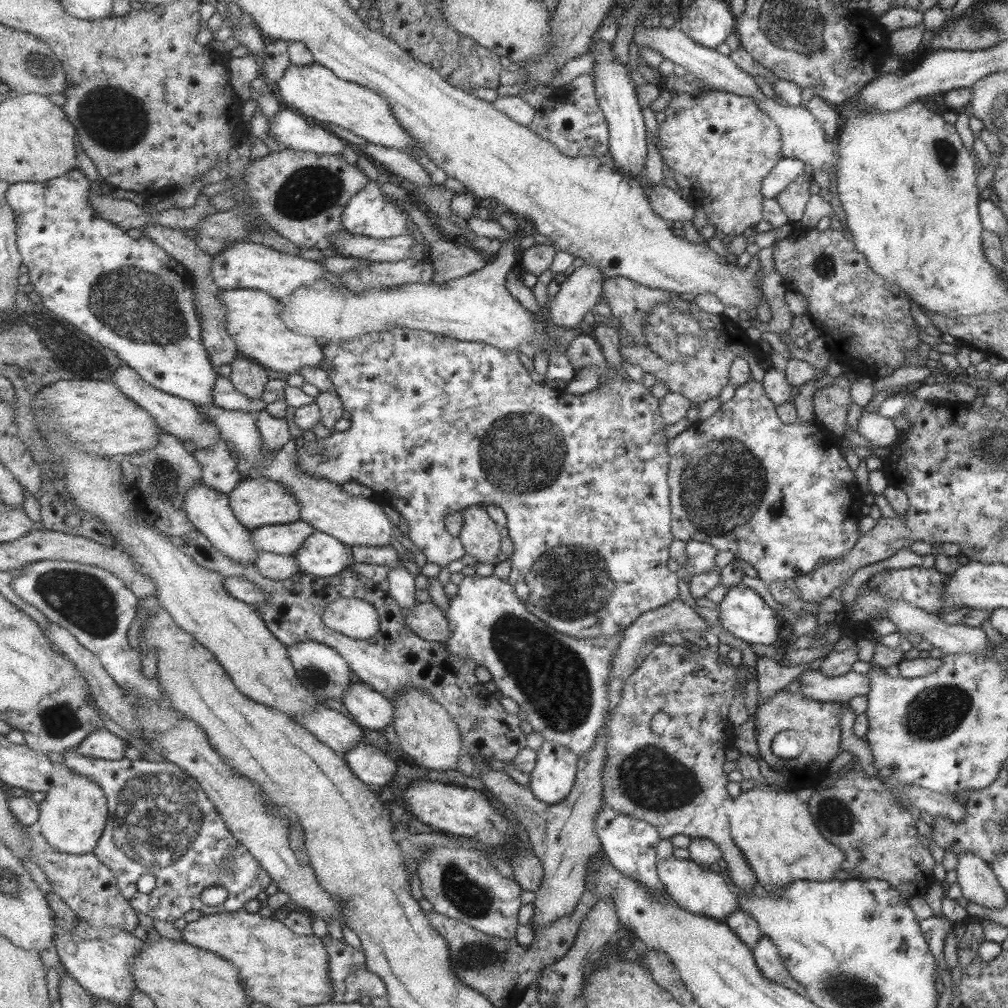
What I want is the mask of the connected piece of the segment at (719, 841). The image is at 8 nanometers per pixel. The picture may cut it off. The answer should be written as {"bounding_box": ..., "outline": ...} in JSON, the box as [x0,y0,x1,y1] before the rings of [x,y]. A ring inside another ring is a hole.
{"bounding_box":[601,643,758,896],"outline":[[[659,643],[647,657],[643,659],[639,668],[635,672],[631,673],[623,682],[621,686],[621,692],[619,692],[618,701],[614,706],[611,707],[611,715],[607,715],[608,722],[604,723],[606,729],[604,734],[606,734],[607,742],[605,742],[605,760],[603,761],[603,768],[601,771],[601,792],[602,792],[602,802],[607,807],[612,808],[615,812],[619,814],[633,817],[637,820],[647,821],[647,824],[653,825],[653,828],[656,828],[656,831],[661,836],[661,839],[671,839],[676,834],[684,834],[689,838],[708,838],[713,841],[713,844],[716,844],[718,847],[721,847],[721,858],[726,862],[727,874],[726,879],[731,883],[731,887],[734,890],[743,892],[743,894],[749,894],[753,896],[753,888],[758,886],[756,882],[756,877],[753,876],[752,869],[748,867],[747,860],[744,859],[744,856],[741,854],[739,848],[736,847],[736,843],[731,837],[730,828],[728,825],[729,816],[728,811],[731,808],[731,798],[727,796],[725,792],[725,784],[727,784],[727,776],[725,772],[721,770],[723,768],[723,754],[725,754],[725,732],[729,730],[729,720],[727,720],[727,708],[729,708],[729,702],[733,700],[733,690],[735,690],[735,682],[741,680],[741,690],[743,691],[748,679],[746,678],[747,674],[750,674],[749,670],[746,667],[733,667],[731,664],[729,666],[721,666],[717,662],[717,654],[713,656],[711,650],[702,650],[699,648],[697,653],[691,653],[685,646],[668,646],[667,644]],[[656,712],[665,712],[669,714],[671,718],[677,720],[677,728],[667,732],[666,734],[661,734],[661,736],[655,736],[651,730],[649,730],[649,720],[651,716]]]}

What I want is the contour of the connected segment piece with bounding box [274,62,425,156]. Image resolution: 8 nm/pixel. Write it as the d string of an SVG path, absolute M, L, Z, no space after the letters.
M317 62L309 66L291 64L274 89L285 107L297 110L311 121L337 125L363 137L373 145L394 148L409 156L417 156L421 151L425 153L421 145L417 145L417 141L407 133L400 120L397 120L392 105L379 92L373 92L373 89L365 85L343 80L332 69L322 64Z

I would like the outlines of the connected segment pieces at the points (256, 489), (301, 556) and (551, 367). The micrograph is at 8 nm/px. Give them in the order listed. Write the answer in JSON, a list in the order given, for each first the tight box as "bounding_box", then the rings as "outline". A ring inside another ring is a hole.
[{"bounding_box":[229,476,301,529],"outline":[[[254,476],[243,479],[238,487],[229,494],[233,512],[245,528],[256,529],[275,524],[291,524],[301,521],[299,500],[285,484],[279,484],[267,476]]]},{"bounding_box":[294,531,356,577],"outline":[[[315,531],[294,555],[302,573],[318,577],[339,575],[356,561],[350,546],[321,531]]]},{"bounding_box":[279,221,577,382],"outline":[[[522,221],[517,232],[511,233],[509,239],[501,242],[501,249],[497,252],[497,260],[489,261],[488,266],[477,270],[474,274],[456,279],[449,280],[445,284],[405,284],[390,289],[371,289],[362,293],[341,290],[329,282],[315,282],[311,285],[303,285],[293,291],[286,299],[279,300],[283,304],[281,309],[281,318],[284,323],[292,329],[293,332],[300,333],[301,336],[312,336],[321,338],[327,343],[343,342],[344,340],[357,340],[366,334],[372,332],[385,332],[391,330],[394,326],[404,326],[413,330],[425,330],[437,334],[453,337],[462,341],[477,341],[478,343],[487,343],[505,350],[515,350],[521,344],[537,344],[537,352],[546,354],[549,364],[544,374],[544,380],[563,380],[569,382],[576,375],[577,369],[572,367],[572,361],[568,360],[567,352],[549,354],[540,348],[543,342],[543,330],[545,322],[531,319],[532,312],[525,308],[509,292],[507,278],[517,262],[517,243],[523,235],[529,233],[530,224]]]}]

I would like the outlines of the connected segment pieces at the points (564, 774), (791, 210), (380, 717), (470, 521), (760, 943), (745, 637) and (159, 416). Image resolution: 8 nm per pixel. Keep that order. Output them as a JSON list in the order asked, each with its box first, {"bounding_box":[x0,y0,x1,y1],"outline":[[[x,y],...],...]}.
[{"bounding_box":[529,741,577,805],"outline":[[[544,741],[541,748],[538,750],[538,758],[533,769],[530,772],[529,787],[533,794],[546,805],[557,804],[560,800],[565,799],[571,792],[573,779],[575,776],[575,764],[577,760],[576,754],[572,750],[565,749],[559,744]]]},{"bounding_box":[775,174,811,225],"outline":[[[799,174],[787,183],[787,186],[777,194],[775,199],[779,209],[786,215],[792,225],[797,225],[805,211],[805,206],[810,198],[809,187],[811,178],[806,174]]]},{"bounding_box":[341,680,396,732],"outline":[[[356,680],[344,693],[341,702],[365,729],[382,732],[383,728],[394,724],[396,711],[393,701],[381,692],[376,692],[369,684]]]},{"bounding_box":[459,505,501,566],"outline":[[[484,505],[468,506],[460,513],[464,518],[464,527],[459,537],[467,554],[479,563],[495,566],[499,562],[497,554],[501,552],[501,534],[496,521]]]},{"bounding_box":[752,937,806,996],"outline":[[[767,937],[758,938],[755,941],[752,948],[752,955],[756,961],[757,968],[759,968],[763,975],[770,981],[784,985],[785,988],[793,989],[796,993],[806,996],[803,987],[799,986],[799,984],[788,975],[786,968],[776,953],[774,944]]]},{"bounding_box":[718,583,779,646],"outline":[[[739,583],[729,587],[722,601],[718,604],[719,626],[731,634],[732,637],[747,643],[749,646],[761,644],[763,646],[775,646],[779,638],[779,618],[757,594],[749,587]]]},{"bounding_box":[110,363,221,450],"outline":[[[127,363],[121,365],[110,376],[110,380],[121,389],[121,392],[124,392],[131,400],[135,400],[146,412],[149,412],[149,414],[157,420],[157,425],[159,425],[163,431],[173,436],[178,436],[184,441],[193,439],[194,443],[197,443],[198,446],[196,450],[208,449],[221,439],[218,428],[209,420],[209,417],[207,417],[205,413],[201,413],[199,405],[155,388]]]}]

